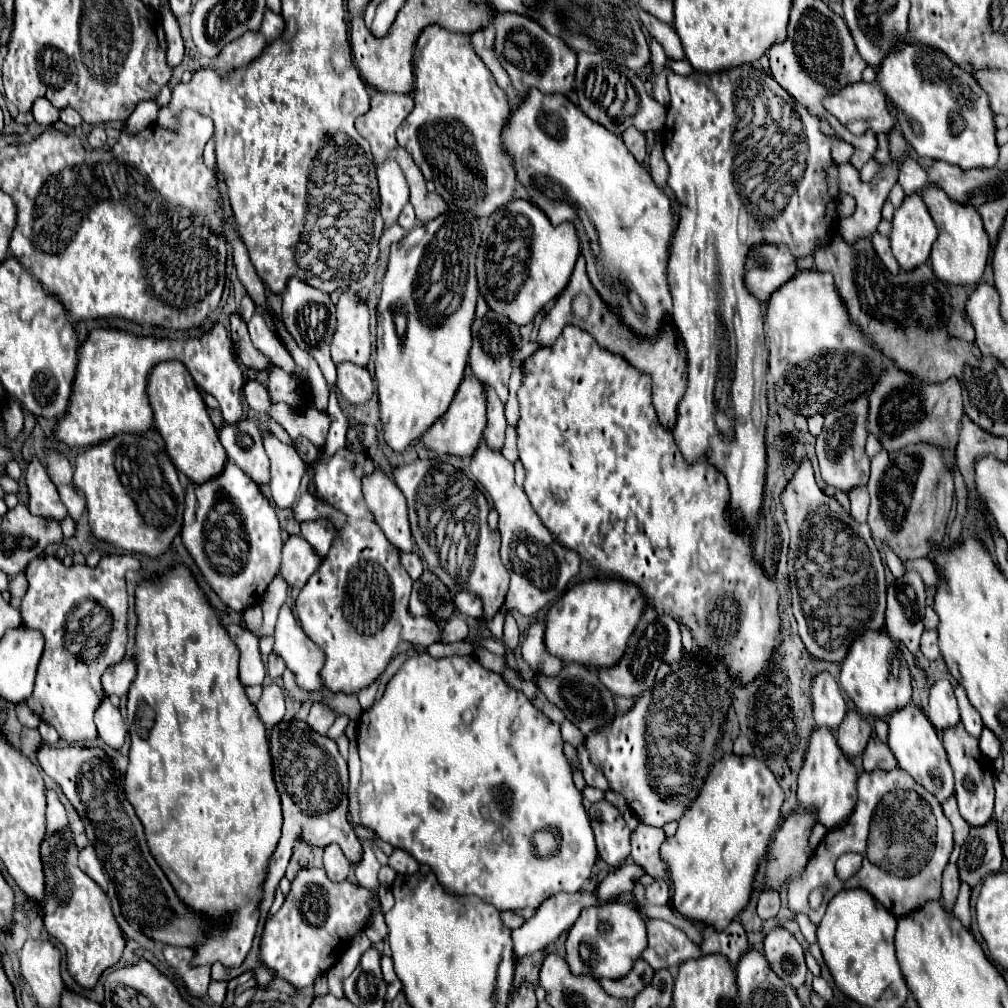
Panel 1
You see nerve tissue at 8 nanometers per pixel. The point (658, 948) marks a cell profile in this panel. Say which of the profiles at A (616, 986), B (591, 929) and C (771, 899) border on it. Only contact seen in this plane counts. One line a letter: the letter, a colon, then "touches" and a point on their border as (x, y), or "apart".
A: touches (648, 963)
B: touches (646, 935)
C: apart

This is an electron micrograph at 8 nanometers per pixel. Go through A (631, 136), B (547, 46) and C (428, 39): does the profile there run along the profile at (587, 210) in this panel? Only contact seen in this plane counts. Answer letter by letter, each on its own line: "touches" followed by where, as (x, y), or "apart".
A: touches (629, 150)
B: touches (543, 93)
C: touches (507, 150)

